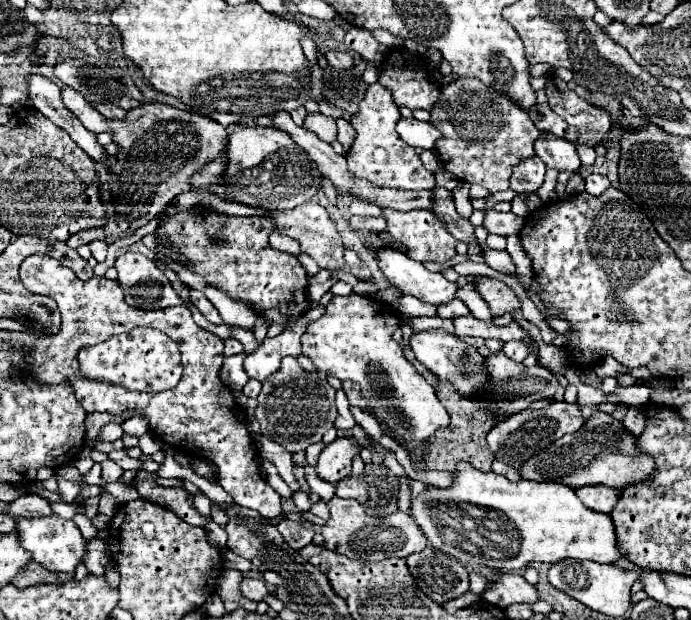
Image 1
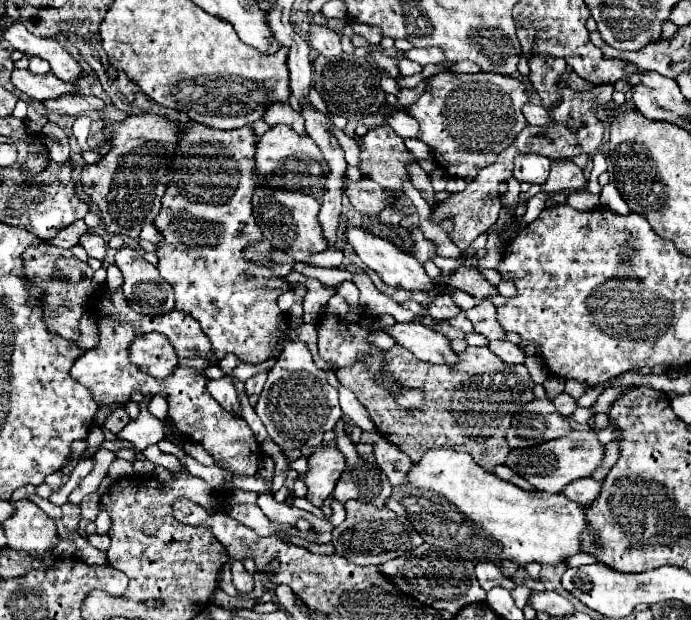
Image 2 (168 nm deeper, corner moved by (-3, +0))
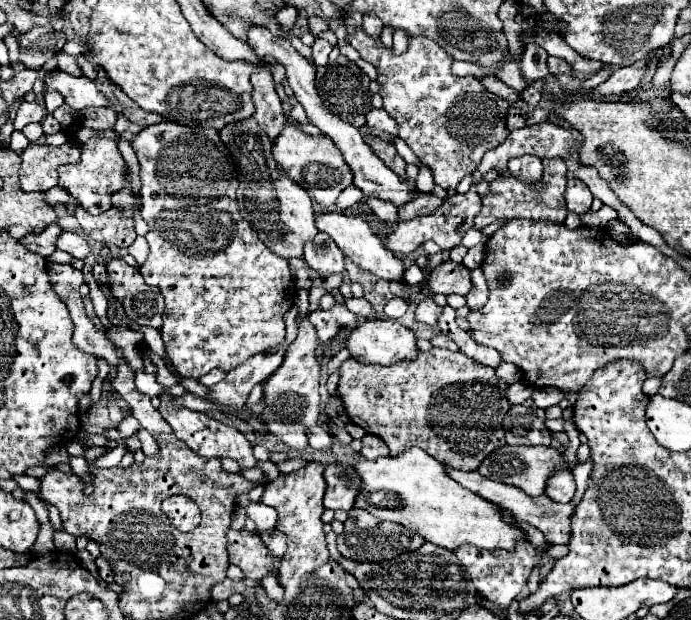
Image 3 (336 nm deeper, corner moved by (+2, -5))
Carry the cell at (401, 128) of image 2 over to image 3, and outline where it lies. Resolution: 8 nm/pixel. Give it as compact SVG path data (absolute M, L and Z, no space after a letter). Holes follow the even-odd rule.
M372 110L370 114L366 114L366 124L378 130L384 130L392 136L398 136L398 122L394 122L394 118L386 114L386 110Z

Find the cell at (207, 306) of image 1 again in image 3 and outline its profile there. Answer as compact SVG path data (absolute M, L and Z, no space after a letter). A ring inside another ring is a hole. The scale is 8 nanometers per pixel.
M176 122L146 126L132 140L142 180L140 214L150 226L150 232L146 234L150 254L140 266L140 274L146 284L158 286L166 300L160 334L166 344L168 358L180 376L196 380L212 368L228 372L254 354L278 348L286 334L282 316L294 304L296 296L288 262L272 254L266 244L258 240L250 224L240 216L234 162L230 162L230 152L220 140L218 130L214 128L192 128Z

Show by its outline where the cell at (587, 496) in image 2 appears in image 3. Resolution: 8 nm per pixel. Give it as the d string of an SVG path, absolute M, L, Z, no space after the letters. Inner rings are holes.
M558 470L550 480L548 480L548 488L546 488L546 496L550 496L554 502L562 502L568 504L574 498L576 492L576 484L574 484L574 476L568 470Z

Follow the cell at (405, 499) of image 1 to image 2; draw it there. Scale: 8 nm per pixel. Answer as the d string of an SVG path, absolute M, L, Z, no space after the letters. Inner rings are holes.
M381 437L373 445L373 455L375 455L377 465L383 469L383 473L387 473L389 481L395 487L401 487L403 485L403 475L407 473L407 467L411 467L409 455L399 451L399 447L389 443L385 437Z

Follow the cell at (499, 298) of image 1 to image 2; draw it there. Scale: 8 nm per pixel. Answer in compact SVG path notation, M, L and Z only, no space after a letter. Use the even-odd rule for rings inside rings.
M459 265L455 271L451 271L447 285L453 289L461 289L473 295L475 299L487 299L497 293L495 287L489 285L489 281L475 267L469 267L469 265Z

